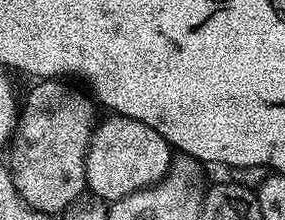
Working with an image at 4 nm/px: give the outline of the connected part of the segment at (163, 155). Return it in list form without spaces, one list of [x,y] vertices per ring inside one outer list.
[[[106,115],[94,125],[86,146],[86,189],[108,203],[154,185],[172,160],[172,147],[152,127],[142,121]]]

